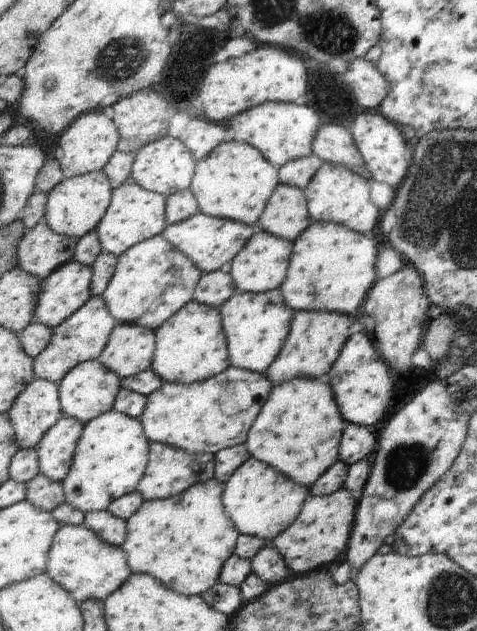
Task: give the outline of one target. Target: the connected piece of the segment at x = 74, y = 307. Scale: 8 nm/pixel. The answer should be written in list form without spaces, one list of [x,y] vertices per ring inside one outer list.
[[[77,261],[59,267],[48,279],[41,281],[39,306],[36,308],[35,319],[47,328],[60,327],[67,319],[77,314],[85,303],[92,299],[92,267]]]

